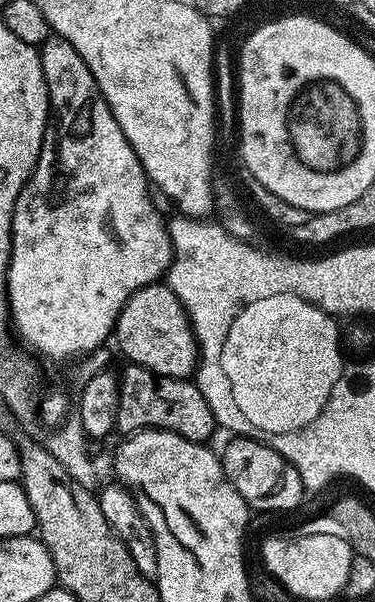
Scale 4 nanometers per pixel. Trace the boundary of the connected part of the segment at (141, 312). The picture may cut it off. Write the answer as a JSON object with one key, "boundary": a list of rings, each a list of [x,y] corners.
{"boundary":[[[156,282],[137,290],[123,304],[121,314],[115,323],[113,333],[114,343],[119,343],[119,348],[128,357],[132,364],[139,364],[158,376],[174,376],[187,378],[196,371],[199,359],[199,346],[195,343],[195,335],[191,329],[191,320],[187,317],[187,312],[183,309],[182,302],[173,294],[173,290],[168,288],[166,283]]]}

